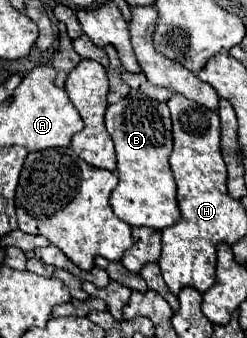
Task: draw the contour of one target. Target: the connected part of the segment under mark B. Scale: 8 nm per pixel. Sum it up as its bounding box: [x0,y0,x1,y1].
[105,90,181,230]

